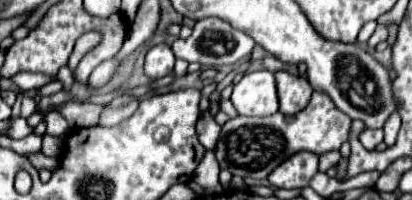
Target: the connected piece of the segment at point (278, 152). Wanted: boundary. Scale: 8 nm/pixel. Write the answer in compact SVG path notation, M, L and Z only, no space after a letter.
M314 93L310 105L296 115L276 113L274 117L234 117L222 127L222 135L216 147L216 157L222 169L228 169L238 177L266 179L274 167L286 161L298 151L310 151L316 155L338 151L344 141L348 141L352 119L338 111L330 97L324 93Z

